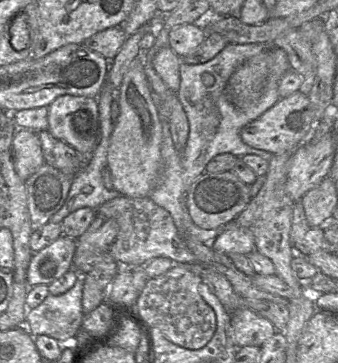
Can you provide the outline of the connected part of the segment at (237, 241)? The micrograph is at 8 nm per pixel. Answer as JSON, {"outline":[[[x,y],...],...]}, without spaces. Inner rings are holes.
{"outline":[[[234,220],[223,227],[222,232],[212,242],[214,250],[224,254],[248,255],[255,250],[254,235],[250,229],[234,225]]]}

